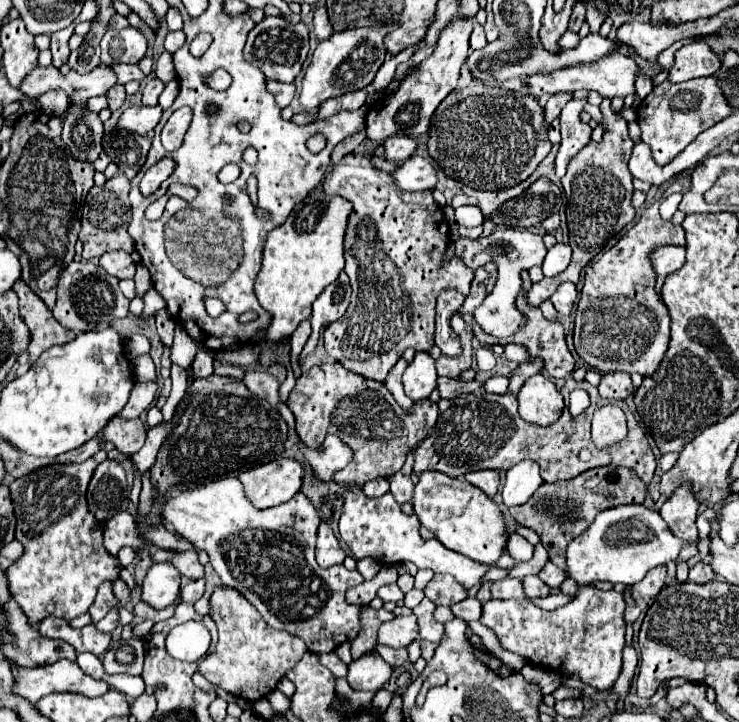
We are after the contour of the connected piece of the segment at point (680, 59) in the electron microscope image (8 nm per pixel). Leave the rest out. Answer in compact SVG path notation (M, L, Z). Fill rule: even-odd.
M705 43L683 45L675 53L675 65L669 71L667 81L681 83L695 77L707 77L713 75L719 67L721 67L721 59Z

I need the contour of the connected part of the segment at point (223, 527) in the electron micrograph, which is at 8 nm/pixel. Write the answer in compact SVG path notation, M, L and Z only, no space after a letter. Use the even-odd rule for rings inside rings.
M219 477L215 481L187 489L175 497L169 497L161 507L161 523L173 527L179 535L187 537L197 549L209 553L211 565L221 577L225 587L239 591L261 613L269 627L287 631L305 641L311 653L331 653L341 643L351 643L360 630L361 607L349 605L345 593L349 587L363 583L361 573L347 571L343 565L323 569L315 561L317 525L321 523L313 503L299 491L291 501L277 505L275 509L259 511L243 493L243 485L237 477Z

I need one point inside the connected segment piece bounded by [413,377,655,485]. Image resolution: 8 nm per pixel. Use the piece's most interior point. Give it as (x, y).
(479, 431)

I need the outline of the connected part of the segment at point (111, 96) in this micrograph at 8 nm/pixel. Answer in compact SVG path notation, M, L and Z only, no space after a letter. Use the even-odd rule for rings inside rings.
M115 85L115 87L107 93L107 99L109 99L109 109L111 109L111 111L117 111L117 109L125 103L125 87L123 87L123 85Z

